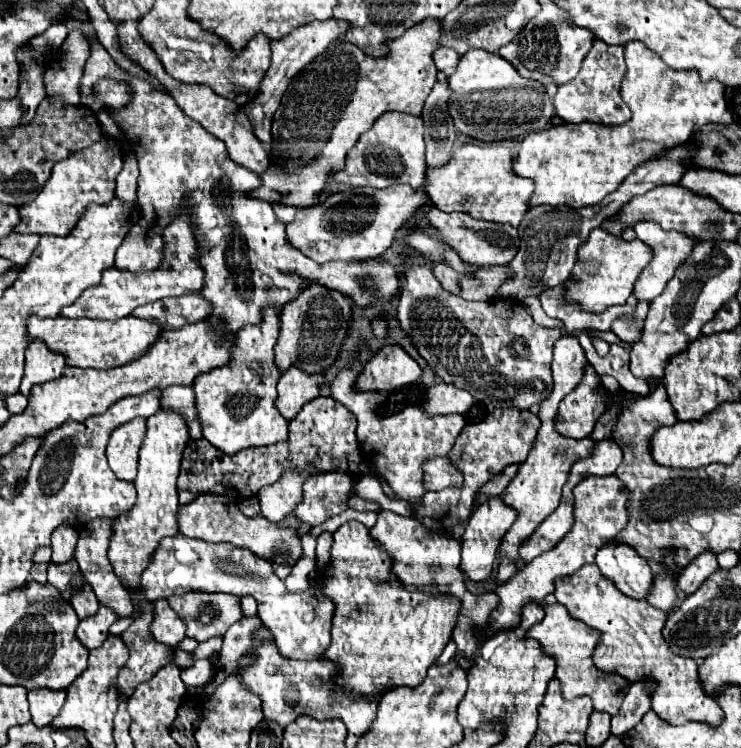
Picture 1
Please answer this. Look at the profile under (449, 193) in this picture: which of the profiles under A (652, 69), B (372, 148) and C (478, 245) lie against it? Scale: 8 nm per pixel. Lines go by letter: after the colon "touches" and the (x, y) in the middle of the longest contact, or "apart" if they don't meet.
A: touches (522, 177)
B: touches (424, 178)
C: touches (475, 218)

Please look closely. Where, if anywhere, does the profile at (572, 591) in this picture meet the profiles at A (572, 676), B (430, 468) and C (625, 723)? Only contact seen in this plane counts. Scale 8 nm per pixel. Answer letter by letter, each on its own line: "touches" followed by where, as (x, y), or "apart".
A: touches (595, 644)
B: apart
C: touches (642, 680)

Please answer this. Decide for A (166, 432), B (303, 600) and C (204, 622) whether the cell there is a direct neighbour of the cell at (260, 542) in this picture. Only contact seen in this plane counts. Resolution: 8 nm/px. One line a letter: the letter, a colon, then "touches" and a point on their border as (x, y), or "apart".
A: touches (177, 519)
B: touches (224, 542)
C: apart

